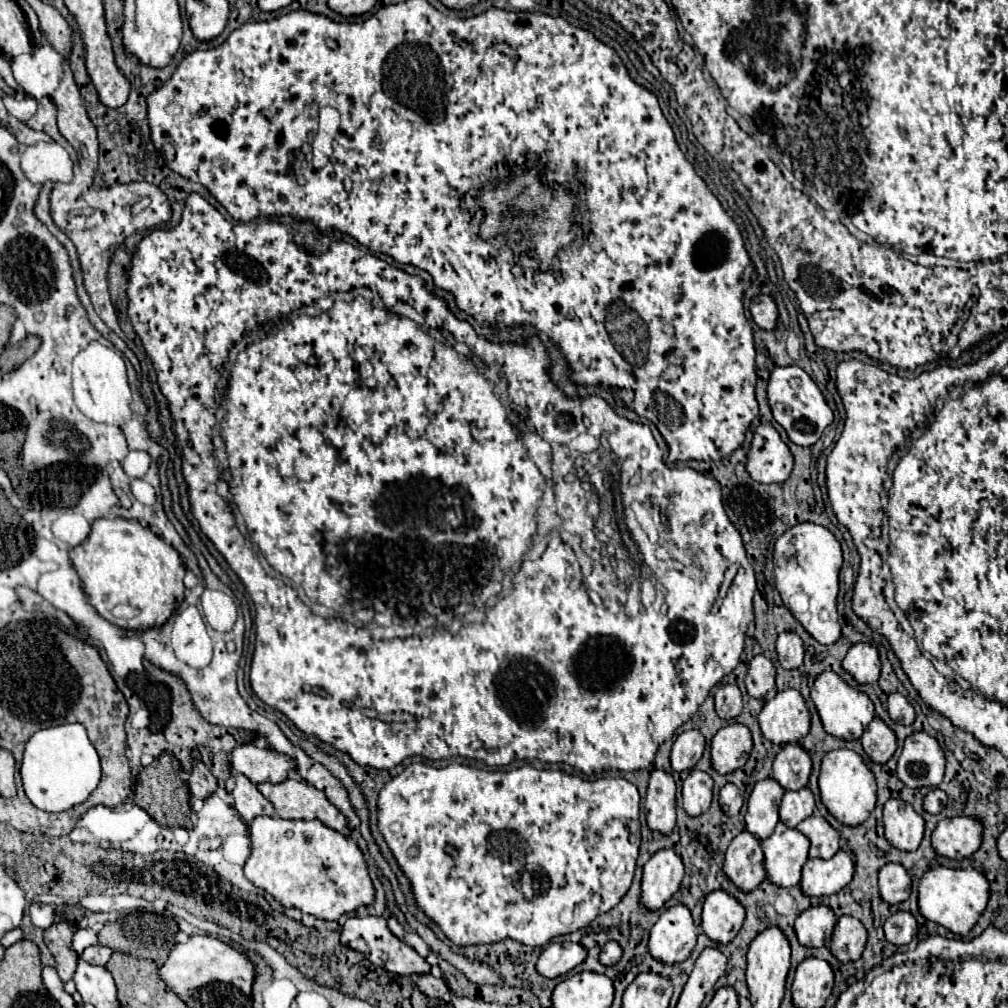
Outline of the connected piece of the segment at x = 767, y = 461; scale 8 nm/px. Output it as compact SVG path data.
M758 426L754 430L746 454L746 470L752 480L760 484L780 484L788 480L792 472L792 454L774 426Z

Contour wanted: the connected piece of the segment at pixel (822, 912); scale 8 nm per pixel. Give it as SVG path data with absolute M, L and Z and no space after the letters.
M814 906L796 918L794 932L802 946L820 948L830 942L834 924L836 924L836 916L832 916L830 908Z

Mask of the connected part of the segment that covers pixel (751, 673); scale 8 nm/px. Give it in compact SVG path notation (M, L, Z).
M756 656L746 674L746 690L750 698L764 698L774 688L776 670L766 656Z

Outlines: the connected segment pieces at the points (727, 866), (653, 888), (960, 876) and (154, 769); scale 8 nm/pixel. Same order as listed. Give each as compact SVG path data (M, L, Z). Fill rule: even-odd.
M740 832L724 856L724 874L742 890L752 892L764 880L764 854L750 832Z
M660 850L644 864L640 902L646 910L660 910L680 888L684 864L674 850Z
M936 866L936 868L928 870L920 880L918 908L926 920L948 928L956 936L966 936L978 922L980 914L984 912L984 908L988 904L988 896L990 896L990 884L982 872L978 872L974 868L972 870L954 870L954 868L946 868L946 866Z
M162 754L150 766L142 768L134 788L134 804L146 810L162 826L168 826L168 828L182 826L190 830L192 820L190 820L190 806L188 806L188 786L178 778L178 772L180 772L178 760L168 754Z

